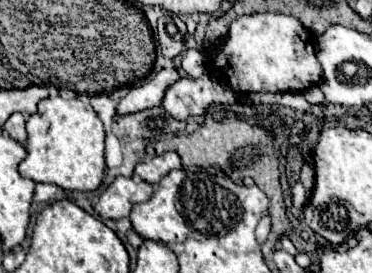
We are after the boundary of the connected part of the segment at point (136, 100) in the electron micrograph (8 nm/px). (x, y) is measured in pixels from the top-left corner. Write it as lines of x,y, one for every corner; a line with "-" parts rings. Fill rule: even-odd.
164,67
156,77
136,83
134,87
130,87
128,95
118,101
114,119
118,115
130,115
130,113
138,113
138,111
144,111
150,107
158,107
162,103
162,95
166,93
166,89
172,83
176,83
178,79
180,79
180,75
174,67

